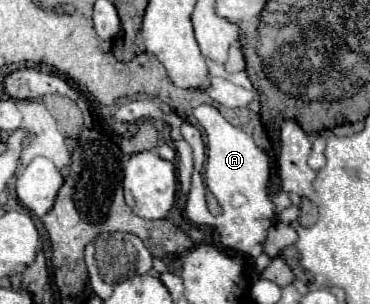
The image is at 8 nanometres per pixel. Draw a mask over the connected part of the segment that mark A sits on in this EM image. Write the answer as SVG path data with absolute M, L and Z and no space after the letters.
M200 104L192 110L192 114L206 132L208 160L204 167L204 180L208 189L206 190L206 186L202 182L202 174L200 174L202 164L204 164L204 142L202 142L200 130L196 126L192 126L190 122L182 122L182 126L180 126L182 136L194 150L194 174L192 174L192 186L190 186L188 204L186 204L186 216L194 224L214 226L220 234L222 246L226 246L234 252L240 252L244 256L256 258L258 254L264 252L268 228L276 220L274 204L268 198L269 156L256 146L252 136L248 136L242 128L232 126L218 112L218 108L214 108L210 104Z

